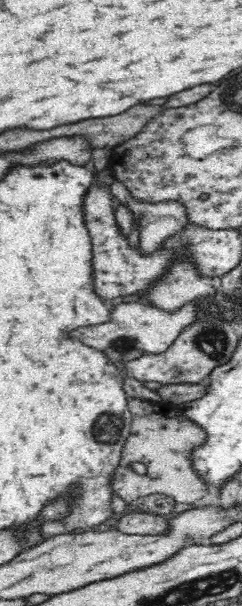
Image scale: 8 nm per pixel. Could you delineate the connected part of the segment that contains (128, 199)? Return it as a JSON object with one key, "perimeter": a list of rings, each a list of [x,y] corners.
{"perimeter":[[[114,181],[111,191],[115,197],[129,205],[135,219],[139,221],[139,233],[141,233],[141,251],[151,253],[173,233],[179,233],[179,229],[185,229],[189,225],[195,225],[186,216],[186,208],[181,202],[164,202],[159,204],[135,203],[135,198],[129,195],[129,191],[119,181]]]}

